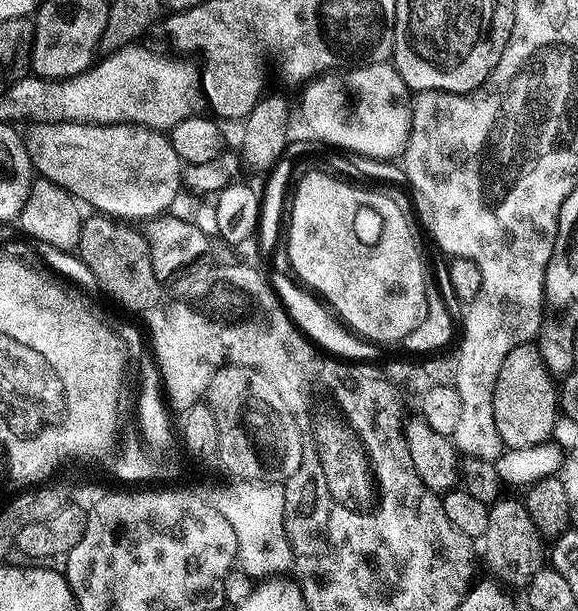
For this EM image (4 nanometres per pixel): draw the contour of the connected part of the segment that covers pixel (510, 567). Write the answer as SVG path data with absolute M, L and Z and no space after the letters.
M501 496L489 505L482 545L484 545L485 564L509 587L527 587L534 572L538 572L546 562L545 539L540 537L538 528L534 528L534 520L530 520L530 512L526 510L519 497Z

